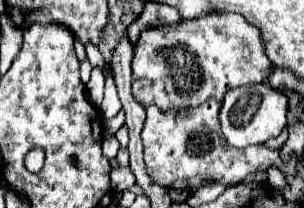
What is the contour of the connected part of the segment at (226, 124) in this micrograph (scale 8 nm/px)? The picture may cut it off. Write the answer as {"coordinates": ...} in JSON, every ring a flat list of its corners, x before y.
{"coordinates":[[258,83,258,85,244,85,230,89,222,101,220,107,220,123,222,123,222,133,232,147,248,147,248,145,258,145,266,143,272,137,278,137,282,129,286,127,286,113,288,113,288,99,282,91,270,87,268,83]]}

